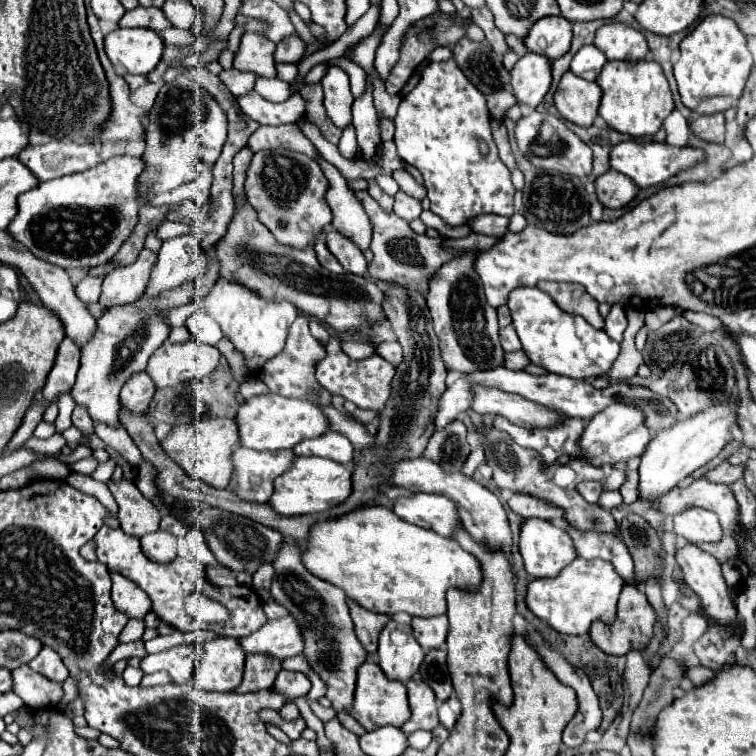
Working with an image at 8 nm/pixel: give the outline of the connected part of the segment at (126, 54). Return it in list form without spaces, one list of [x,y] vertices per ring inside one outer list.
[[[114,29],[104,37],[106,55],[112,65],[132,75],[148,75],[162,59],[164,41],[152,29]]]

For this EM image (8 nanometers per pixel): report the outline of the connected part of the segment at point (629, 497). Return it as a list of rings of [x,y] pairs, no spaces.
[[[630,471],[628,473],[628,479],[620,487],[620,493],[624,497],[624,503],[634,503],[638,499],[638,493],[636,493],[636,471]]]

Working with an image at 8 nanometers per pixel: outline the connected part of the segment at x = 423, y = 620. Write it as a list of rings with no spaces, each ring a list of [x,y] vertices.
[[[434,615],[434,617],[412,617],[412,633],[416,641],[422,645],[424,651],[442,647],[448,633],[448,619],[446,615]]]

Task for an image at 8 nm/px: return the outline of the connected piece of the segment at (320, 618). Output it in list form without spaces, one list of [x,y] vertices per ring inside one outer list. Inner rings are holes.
[[[284,543],[280,547],[280,553],[274,561],[274,581],[270,593],[274,601],[286,607],[288,613],[296,619],[304,639],[304,649],[300,655],[306,659],[308,667],[326,683],[326,697],[332,701],[332,707],[338,711],[340,723],[354,735],[360,735],[364,733],[364,727],[356,723],[356,719],[348,717],[344,707],[352,703],[354,687],[356,687],[356,669],[368,659],[368,653],[360,645],[360,641],[356,641],[352,619],[348,615],[348,605],[344,603],[346,601],[344,591],[308,573],[300,561],[300,555],[302,555],[302,547],[294,543]]]

